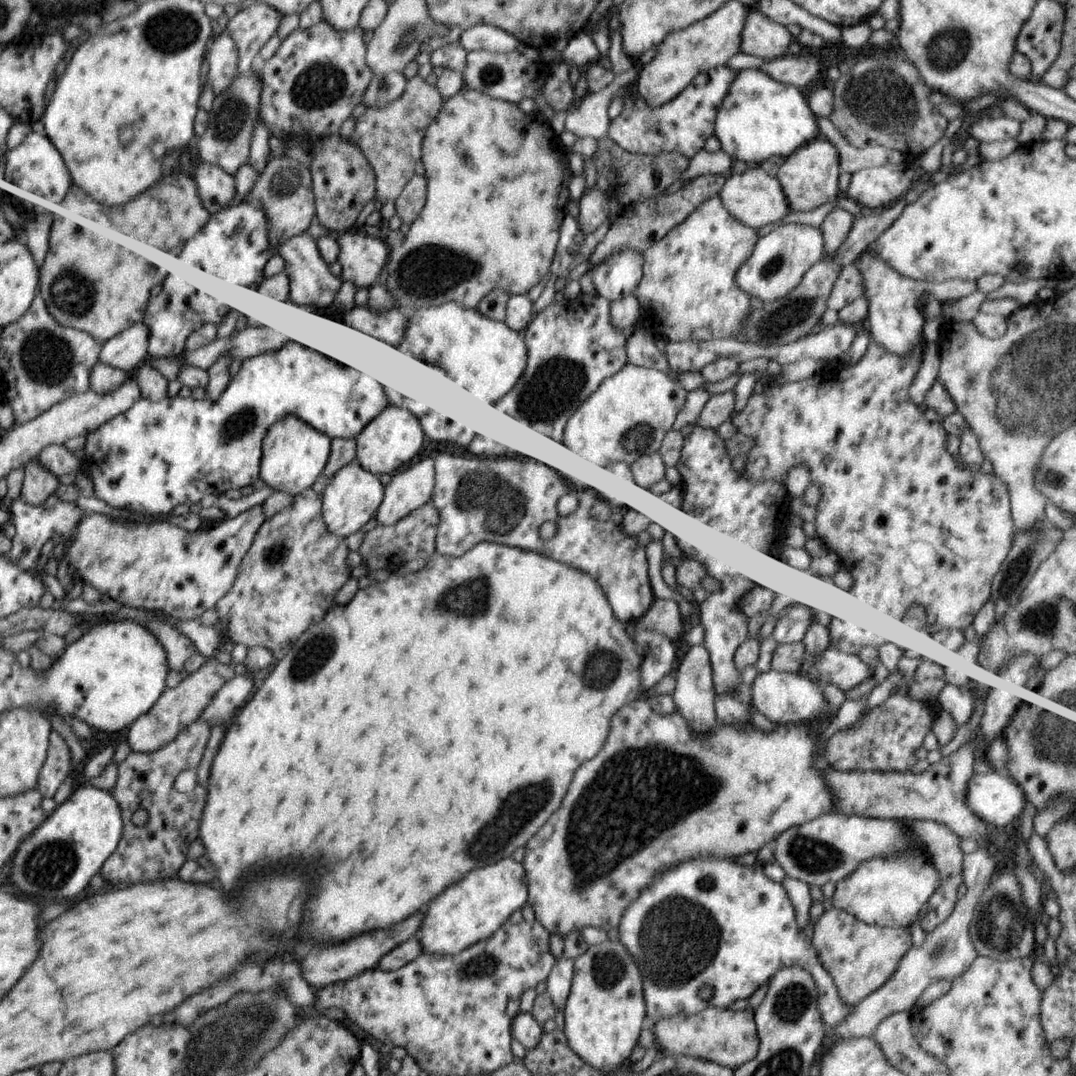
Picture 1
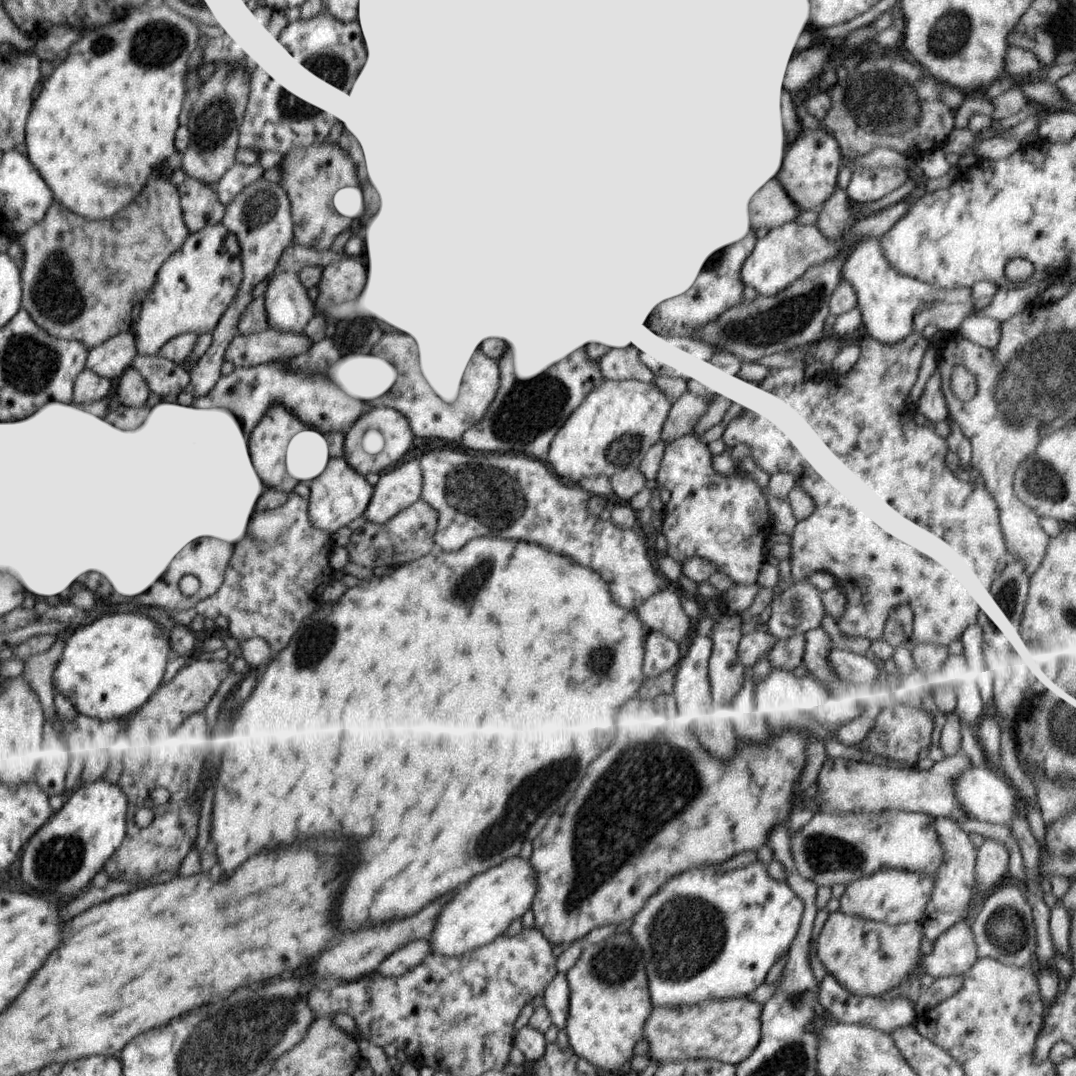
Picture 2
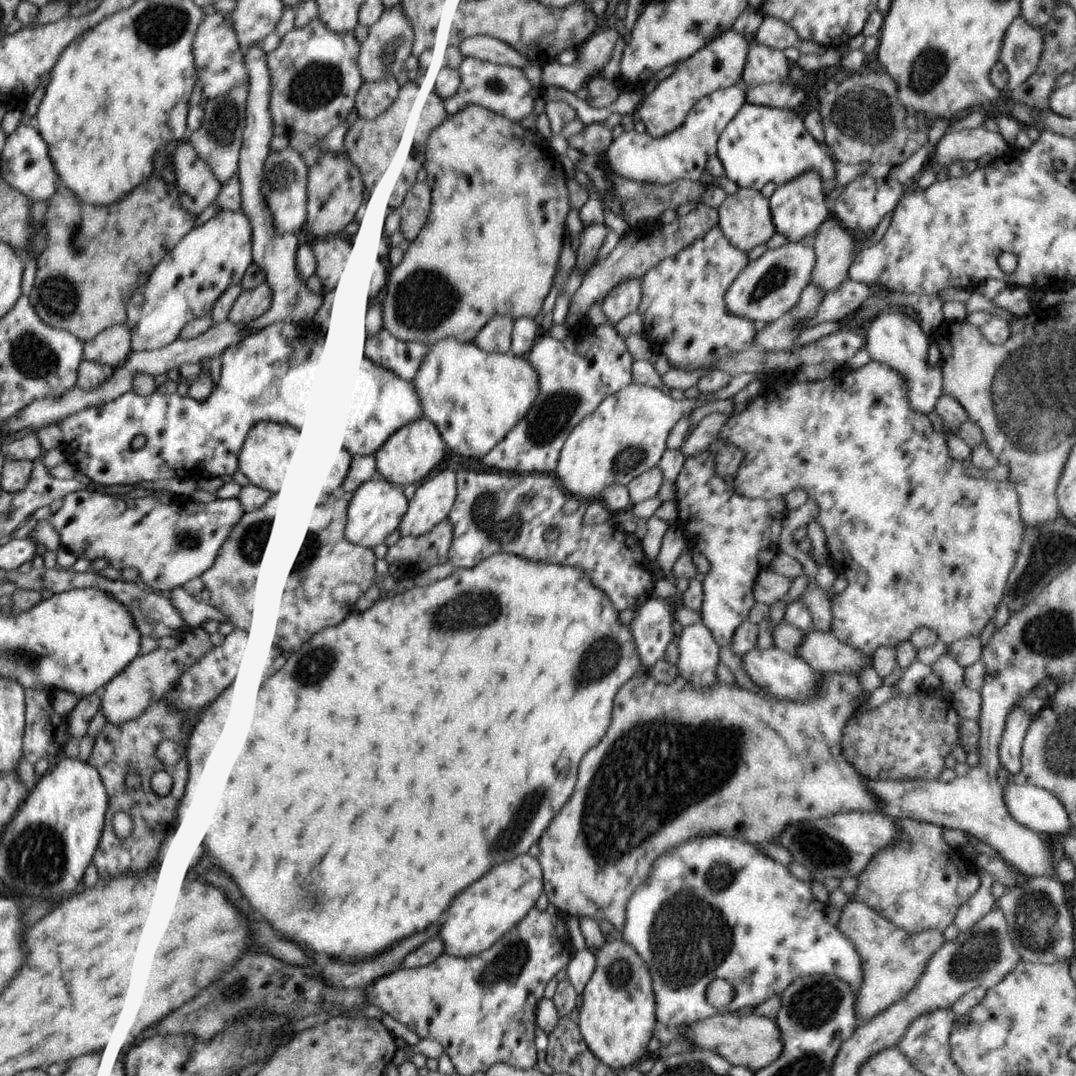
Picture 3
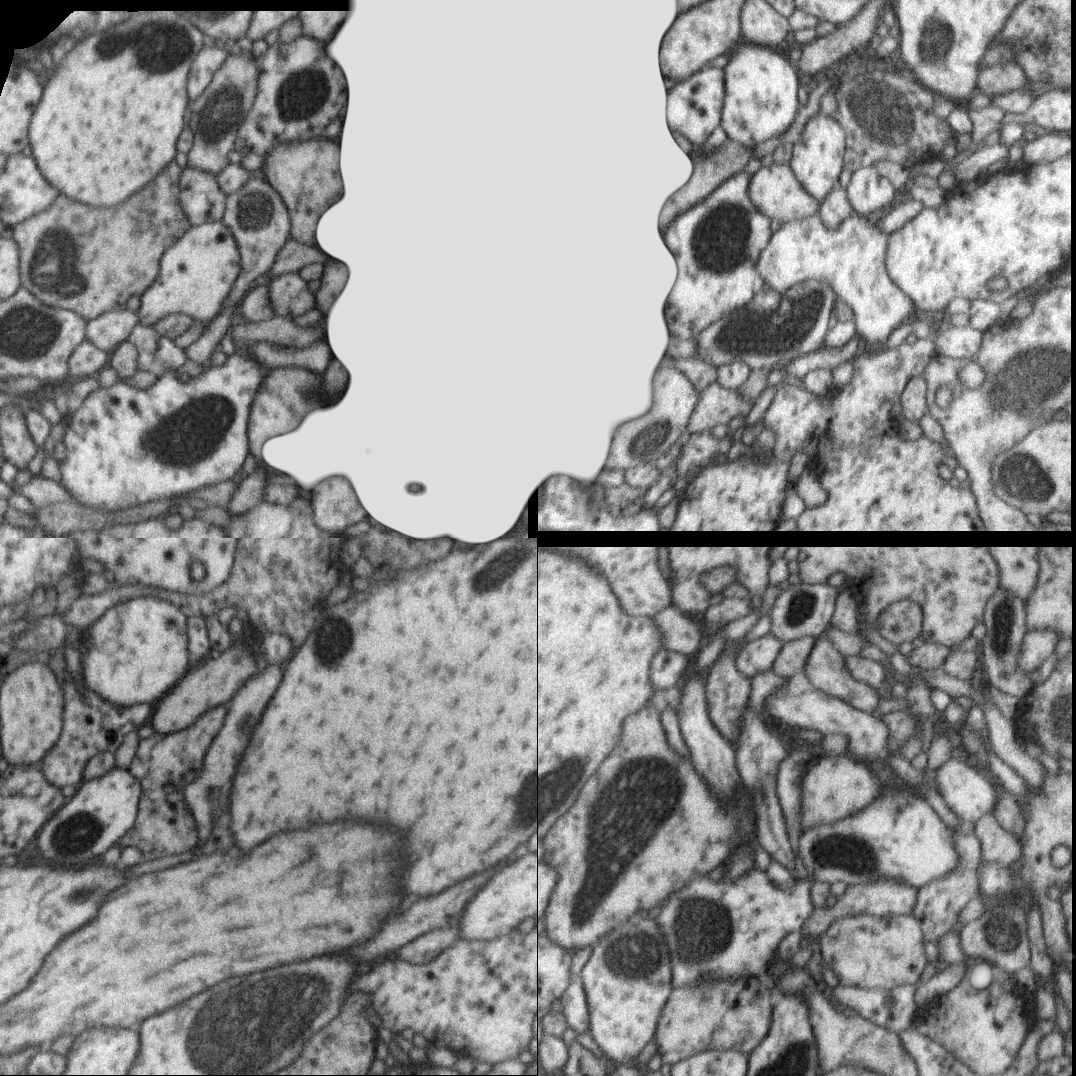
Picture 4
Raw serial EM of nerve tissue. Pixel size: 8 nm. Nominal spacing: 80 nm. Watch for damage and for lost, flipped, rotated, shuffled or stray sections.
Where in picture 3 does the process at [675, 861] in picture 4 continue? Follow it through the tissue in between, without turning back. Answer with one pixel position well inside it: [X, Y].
[674, 761]

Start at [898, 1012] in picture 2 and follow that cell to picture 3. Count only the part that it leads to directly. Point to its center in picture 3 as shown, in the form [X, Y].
[720, 910]

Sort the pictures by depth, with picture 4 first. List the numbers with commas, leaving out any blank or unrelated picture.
4, 2, 1, 3

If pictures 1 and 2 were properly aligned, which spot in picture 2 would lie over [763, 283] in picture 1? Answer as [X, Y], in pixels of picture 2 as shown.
[759, 286]

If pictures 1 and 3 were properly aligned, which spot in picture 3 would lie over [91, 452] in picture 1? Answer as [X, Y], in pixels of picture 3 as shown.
[72, 439]

